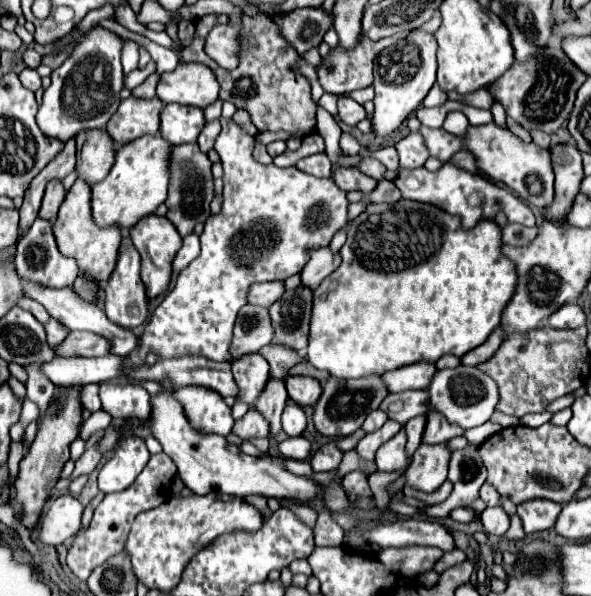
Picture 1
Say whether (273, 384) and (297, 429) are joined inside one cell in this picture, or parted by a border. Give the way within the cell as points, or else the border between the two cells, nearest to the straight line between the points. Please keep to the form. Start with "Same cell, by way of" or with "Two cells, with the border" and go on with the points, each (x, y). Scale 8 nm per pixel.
Two cells, with the border (282, 430), (281, 416), (283, 415), (284, 409), (287, 407), (287, 404), (290, 401)

